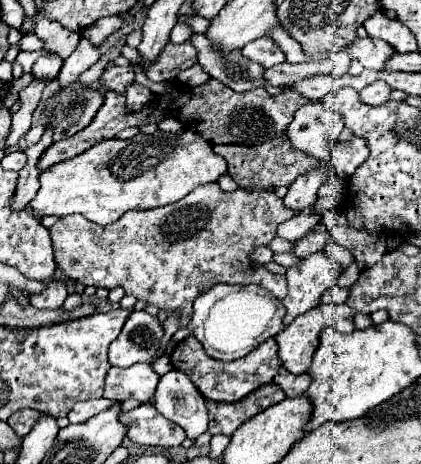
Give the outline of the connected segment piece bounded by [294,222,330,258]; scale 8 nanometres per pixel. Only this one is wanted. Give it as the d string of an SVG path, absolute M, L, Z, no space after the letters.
M318 222L314 226L314 230L310 230L302 240L294 242L294 254L298 258L306 258L306 256L310 256L310 254L314 254L318 250L324 250L328 240L330 240L330 234L328 234L324 222Z

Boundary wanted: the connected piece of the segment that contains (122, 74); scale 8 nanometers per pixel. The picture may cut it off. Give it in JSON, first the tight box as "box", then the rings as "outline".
{"box":[102,68,134,94],"outline":[[[106,68],[102,74],[104,90],[118,90],[124,94],[124,88],[134,82],[132,68]]]}

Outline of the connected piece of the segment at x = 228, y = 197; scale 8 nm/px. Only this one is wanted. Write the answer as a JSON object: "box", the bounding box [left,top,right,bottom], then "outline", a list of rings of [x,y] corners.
{"box":[50,182,296,328],"outline":[[[212,182],[192,190],[174,204],[150,208],[144,212],[124,212],[120,220],[106,226],[94,224],[76,214],[64,216],[50,228],[50,238],[54,262],[66,280],[108,290],[120,286],[126,290],[126,294],[146,302],[146,306],[154,306],[166,314],[178,312],[180,328],[184,328],[184,324],[188,324],[188,316],[192,316],[192,300],[196,300],[200,292],[208,292],[212,284],[260,284],[278,300],[286,296],[286,276],[272,274],[264,264],[250,260],[250,252],[260,246],[268,246],[276,238],[276,226],[292,216],[296,216],[296,212],[284,208],[284,200],[270,190],[238,188],[236,192],[220,192],[220,186]]]}

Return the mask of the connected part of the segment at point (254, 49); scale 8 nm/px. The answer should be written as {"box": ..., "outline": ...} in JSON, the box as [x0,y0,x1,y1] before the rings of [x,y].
{"box":[242,38,286,68],"outline":[[[258,38],[254,42],[250,42],[244,50],[242,56],[246,56],[248,60],[260,64],[262,68],[270,68],[274,64],[280,64],[286,60],[284,52],[278,48],[278,44],[272,38]]]}

